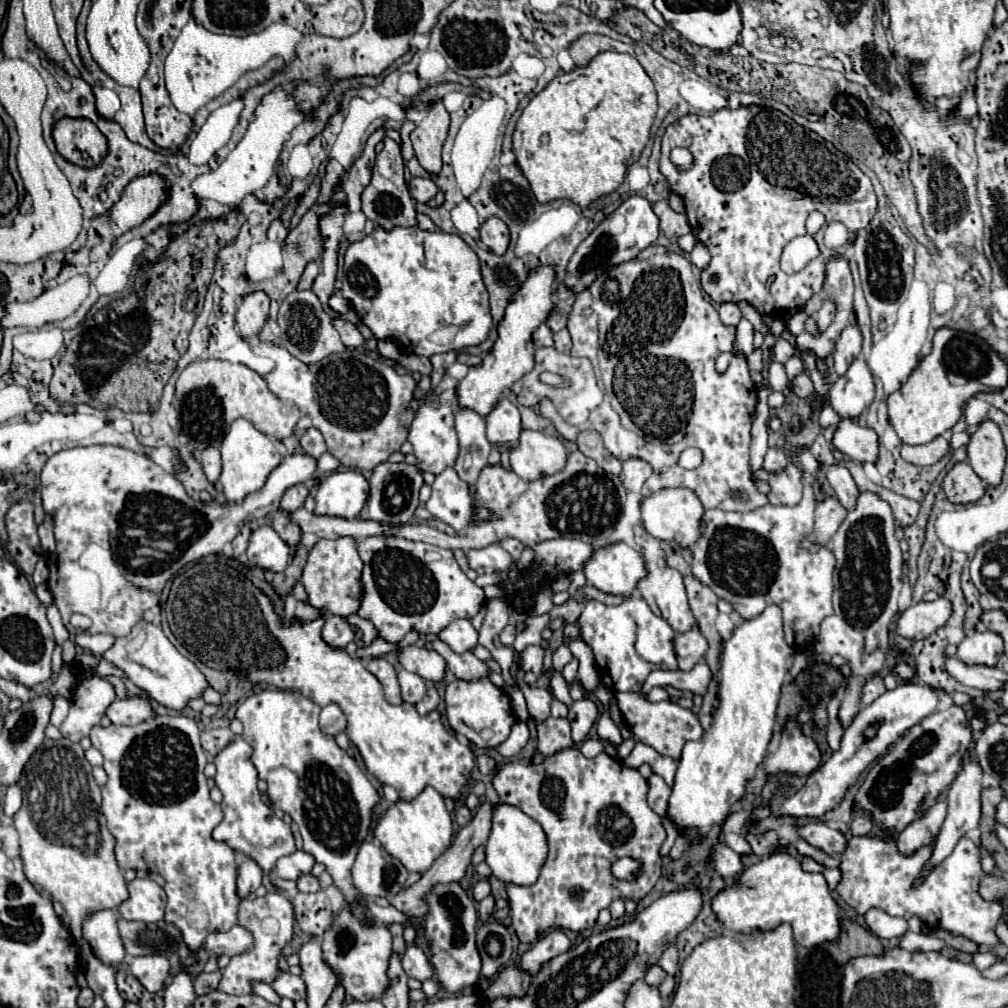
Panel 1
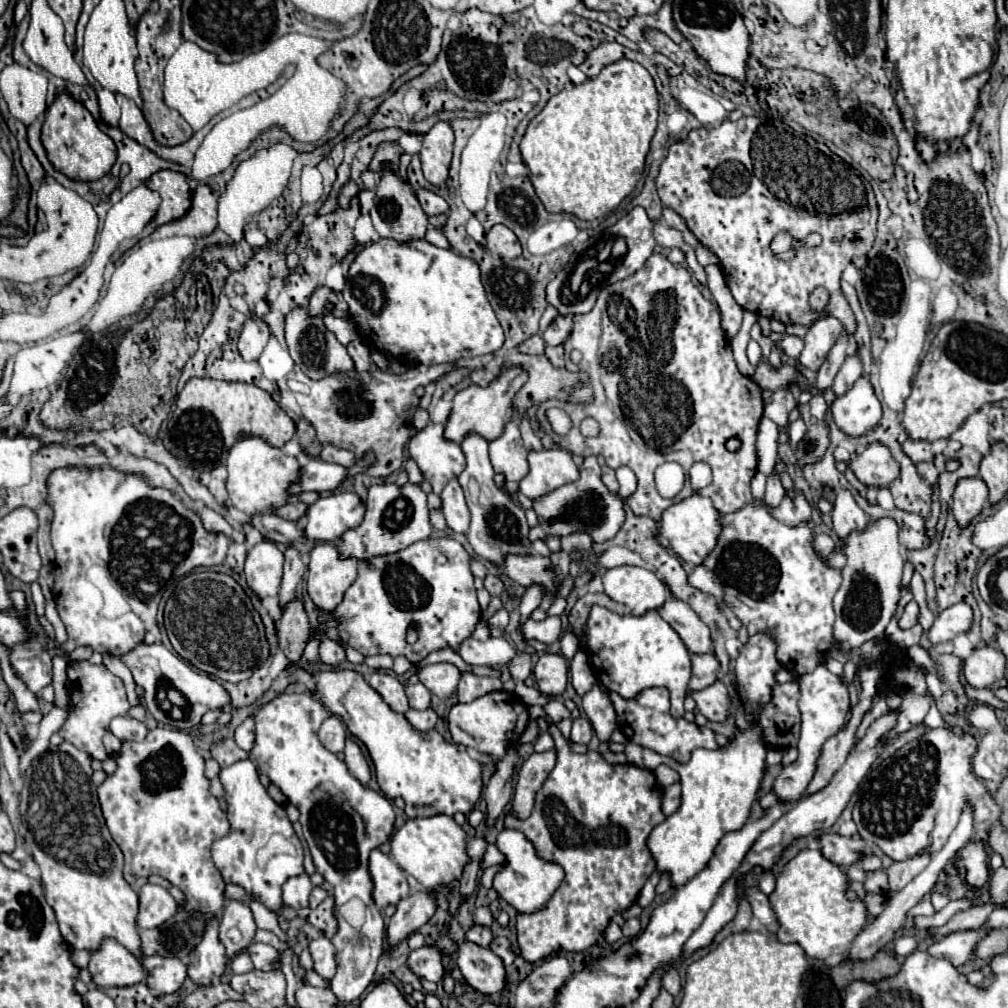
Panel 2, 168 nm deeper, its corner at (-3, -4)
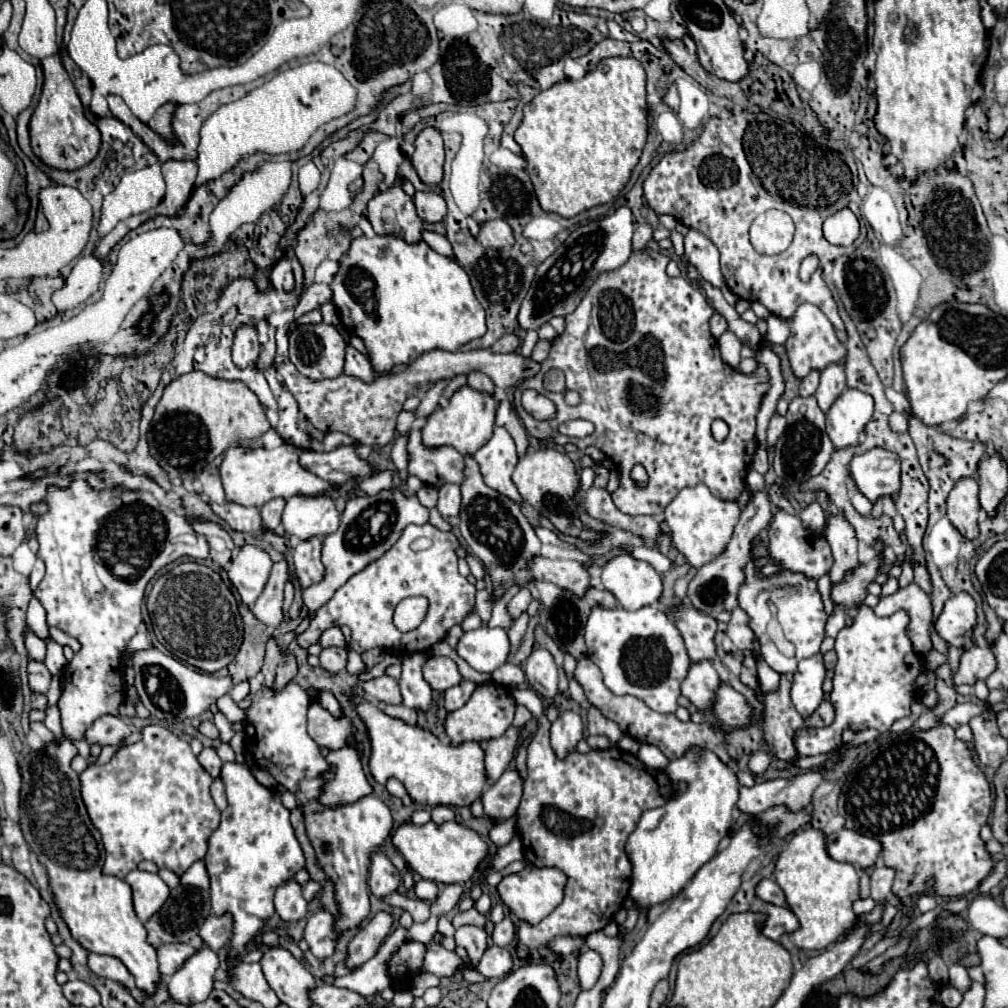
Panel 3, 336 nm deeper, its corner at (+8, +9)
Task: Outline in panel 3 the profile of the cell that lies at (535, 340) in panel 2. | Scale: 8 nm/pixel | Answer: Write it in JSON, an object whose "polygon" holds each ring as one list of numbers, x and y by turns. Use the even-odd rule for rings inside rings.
{"polygon":[[510,333,510,335,504,335,504,337,500,337,490,349,494,351,494,353,508,353,508,351,514,351,516,347,520,345,520,339,518,339,518,335,514,335,514,333]]}

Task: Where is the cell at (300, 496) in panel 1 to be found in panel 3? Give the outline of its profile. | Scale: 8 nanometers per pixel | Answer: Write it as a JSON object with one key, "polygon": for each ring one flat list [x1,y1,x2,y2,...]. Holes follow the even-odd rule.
{"polygon":[[276,497,276,499,270,499,268,503,264,503,264,505,260,507,260,515,264,517,266,529,274,531,274,529,282,523,282,511,284,511,284,505,286,505,286,499]]}

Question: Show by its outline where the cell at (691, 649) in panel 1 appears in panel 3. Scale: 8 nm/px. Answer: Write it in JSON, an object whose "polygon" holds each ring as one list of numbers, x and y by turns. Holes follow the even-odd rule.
{"polygon":[[698,661,690,665,688,675,682,681,682,695,704,713,704,705,712,701,712,689,716,689,716,685,720,685,720,677,712,663]]}

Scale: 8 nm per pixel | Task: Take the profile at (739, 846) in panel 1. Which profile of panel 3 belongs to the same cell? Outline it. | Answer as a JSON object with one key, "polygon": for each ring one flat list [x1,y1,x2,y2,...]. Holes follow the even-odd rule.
{"polygon":[[762,879,758,885,756,885,756,895,762,899,762,901,772,901,774,905,784,905,784,893,780,893,780,887,776,885,774,879]]}

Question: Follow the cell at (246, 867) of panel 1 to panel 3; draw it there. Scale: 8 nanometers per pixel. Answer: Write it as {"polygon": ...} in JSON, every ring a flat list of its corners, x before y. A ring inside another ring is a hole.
{"polygon":[[224,913,224,915,208,915,204,925,200,927,200,937,204,939,204,943,212,949,220,949,224,947,230,937,232,937,232,927,234,927,234,919,232,913]]}

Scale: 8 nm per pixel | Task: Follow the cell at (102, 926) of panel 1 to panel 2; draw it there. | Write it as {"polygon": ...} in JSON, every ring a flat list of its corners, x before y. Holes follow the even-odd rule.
{"polygon":[[111,938,103,940,101,948,91,952,89,972,91,972,91,982,97,988,135,986,139,982,145,982,147,978,143,974,141,962,125,946,121,946]]}

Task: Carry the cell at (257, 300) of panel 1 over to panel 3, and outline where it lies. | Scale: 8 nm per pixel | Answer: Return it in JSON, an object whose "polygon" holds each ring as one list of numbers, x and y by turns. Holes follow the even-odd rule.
{"polygon":[[240,325,234,333,234,345,232,345,232,359,236,367,248,367,250,363,256,363,260,355,260,343,258,333,252,325]]}

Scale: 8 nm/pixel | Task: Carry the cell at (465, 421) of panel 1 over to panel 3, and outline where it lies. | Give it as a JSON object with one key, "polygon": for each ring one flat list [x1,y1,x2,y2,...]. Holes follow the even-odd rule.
{"polygon":[[468,453,464,455,464,481,460,489,462,489,460,533,468,545,468,551,484,563,486,573,492,577,494,593,496,595,504,593,516,577,530,579,526,565,528,557,540,553,540,539,536,537,534,527,522,515,520,505,486,485,476,459]]}

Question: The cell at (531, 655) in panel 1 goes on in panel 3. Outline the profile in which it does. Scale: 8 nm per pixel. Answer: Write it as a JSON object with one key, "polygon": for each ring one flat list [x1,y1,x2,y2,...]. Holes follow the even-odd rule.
{"polygon":[[534,649,524,661,524,673,530,687,542,697,554,697,558,693,558,665,548,649]]}

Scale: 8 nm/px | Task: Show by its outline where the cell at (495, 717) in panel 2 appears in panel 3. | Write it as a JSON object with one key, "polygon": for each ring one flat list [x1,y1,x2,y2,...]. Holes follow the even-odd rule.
{"polygon":[[488,681,476,687,476,691,472,693,472,697,456,711,446,715,446,735,452,739,454,745,464,743,464,741,490,741,494,737,504,735,504,731,512,725,514,719,514,709,516,709,516,701,512,697,512,693,508,691,508,687]]}

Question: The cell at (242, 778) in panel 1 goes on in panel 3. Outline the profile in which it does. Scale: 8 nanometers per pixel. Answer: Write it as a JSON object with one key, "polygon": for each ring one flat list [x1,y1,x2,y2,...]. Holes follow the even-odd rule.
{"polygon":[[224,763,220,779,226,785,228,809,222,811,220,827,208,839,208,853,204,857,208,875,210,875,210,893,212,893,212,913,220,915,230,911,234,915,234,931,232,931,232,955,238,955,246,943,250,943,258,931,264,927,268,917,274,913,274,891,284,881,292,879,304,867,304,853,294,837,294,829,290,825,290,811,280,803,280,793,260,785,248,767,240,763]]}

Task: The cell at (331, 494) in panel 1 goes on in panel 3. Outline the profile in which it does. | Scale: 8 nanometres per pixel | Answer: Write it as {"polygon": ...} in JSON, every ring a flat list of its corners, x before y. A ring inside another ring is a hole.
{"polygon":[[296,495,286,501,282,525,286,529,286,535,294,539,310,539,314,535,324,537,338,529,340,513,328,495]]}

